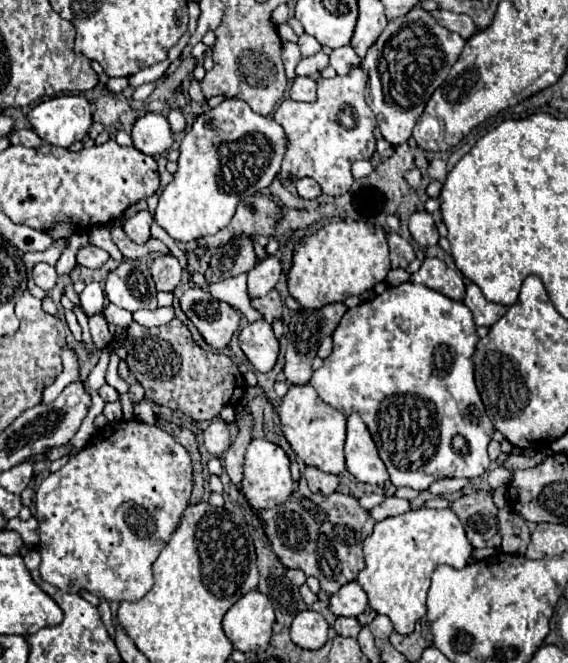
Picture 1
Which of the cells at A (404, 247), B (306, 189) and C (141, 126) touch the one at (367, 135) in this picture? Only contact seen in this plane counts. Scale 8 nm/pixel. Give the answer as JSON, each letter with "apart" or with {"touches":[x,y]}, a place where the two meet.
{"A":"apart","B":{"touches":[311,178]},"C":"apart"}

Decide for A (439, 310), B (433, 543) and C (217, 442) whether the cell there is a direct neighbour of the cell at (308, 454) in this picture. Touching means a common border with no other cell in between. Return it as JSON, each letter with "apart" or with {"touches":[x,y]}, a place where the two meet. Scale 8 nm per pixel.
{"A":{"touches":[326,402]},"B":"apart","C":"apart"}

